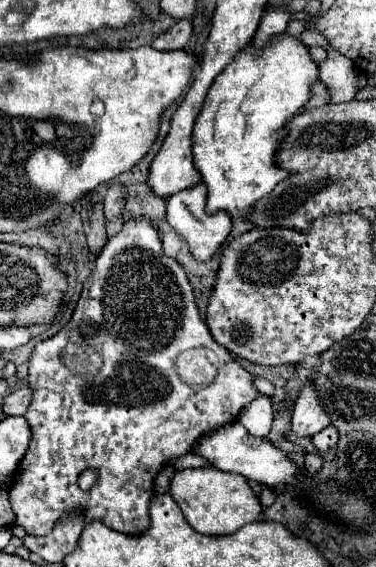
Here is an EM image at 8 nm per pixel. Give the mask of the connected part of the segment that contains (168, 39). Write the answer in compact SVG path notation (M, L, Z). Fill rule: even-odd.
M183 18L177 20L177 24L169 28L165 34L161 34L151 46L157 50L181 50L189 44L191 36L193 36L193 20Z

